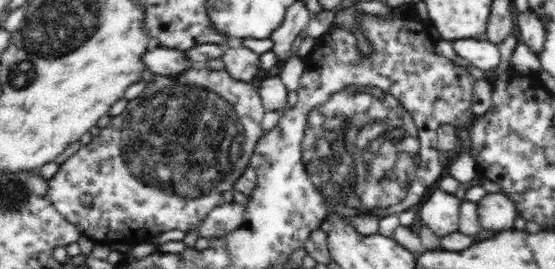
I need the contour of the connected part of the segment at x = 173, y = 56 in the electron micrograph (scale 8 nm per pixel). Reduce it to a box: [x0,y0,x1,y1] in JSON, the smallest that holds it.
[141,45,202,75]

